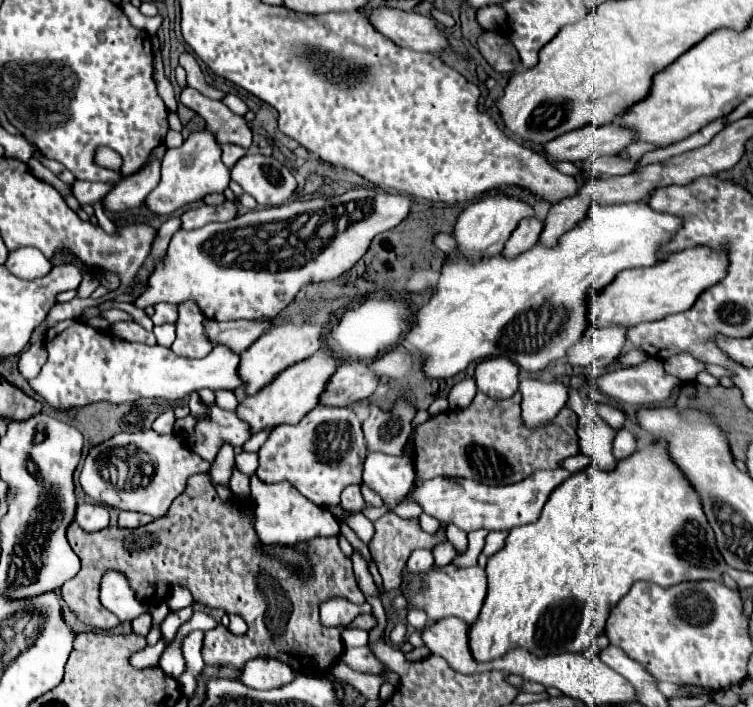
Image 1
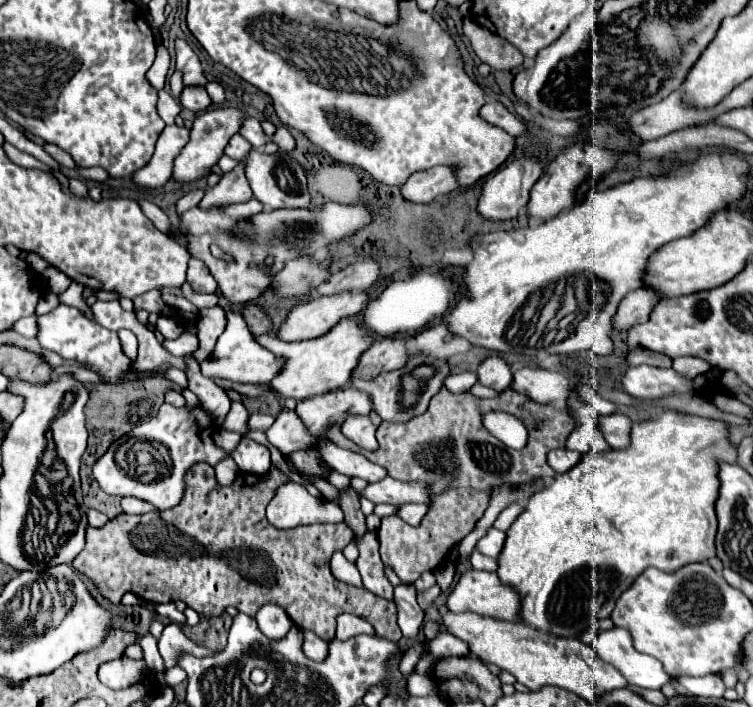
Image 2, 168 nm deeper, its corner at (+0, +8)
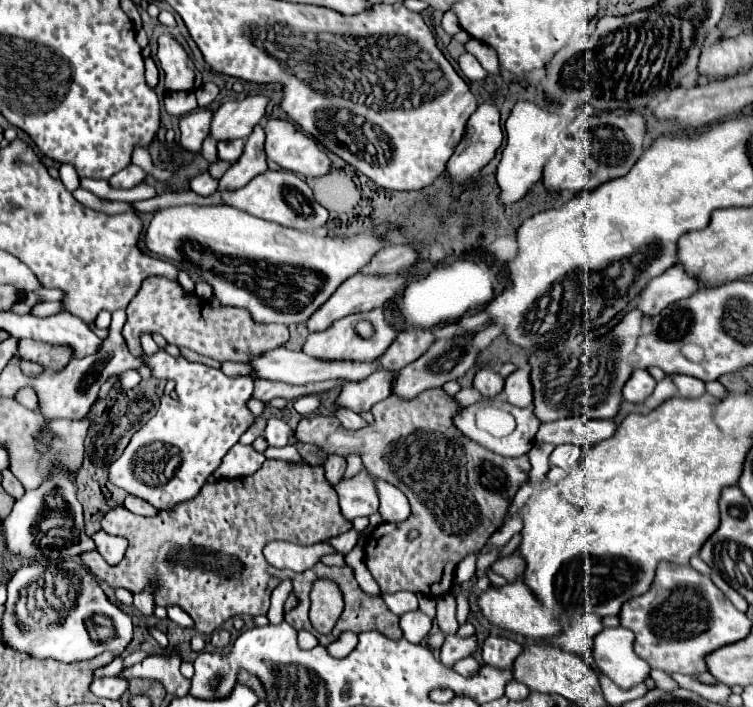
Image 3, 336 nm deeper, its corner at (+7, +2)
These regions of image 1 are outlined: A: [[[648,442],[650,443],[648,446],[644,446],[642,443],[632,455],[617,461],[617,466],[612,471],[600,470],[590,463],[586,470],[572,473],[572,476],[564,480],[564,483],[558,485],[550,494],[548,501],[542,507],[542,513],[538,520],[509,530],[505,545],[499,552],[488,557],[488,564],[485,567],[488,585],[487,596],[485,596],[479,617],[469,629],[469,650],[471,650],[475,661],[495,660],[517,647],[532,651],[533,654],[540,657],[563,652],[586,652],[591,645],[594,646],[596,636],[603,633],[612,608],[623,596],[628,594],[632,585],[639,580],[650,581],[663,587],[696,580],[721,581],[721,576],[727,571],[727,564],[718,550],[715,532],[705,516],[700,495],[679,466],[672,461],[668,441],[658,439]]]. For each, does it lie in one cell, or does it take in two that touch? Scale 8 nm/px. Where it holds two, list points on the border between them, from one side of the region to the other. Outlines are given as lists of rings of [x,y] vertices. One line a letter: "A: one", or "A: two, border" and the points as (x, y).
A: one

